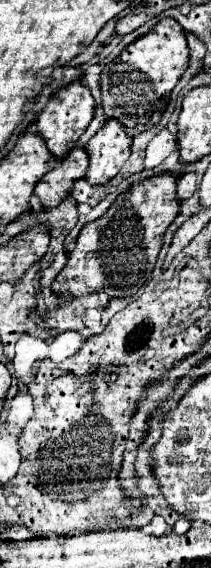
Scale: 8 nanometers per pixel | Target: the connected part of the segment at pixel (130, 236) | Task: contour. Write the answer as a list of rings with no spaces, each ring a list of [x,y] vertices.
[[[171,174],[145,178],[131,186],[131,190],[119,196],[101,218],[85,224],[67,266],[53,280],[51,290],[61,294],[63,300],[87,296],[91,292],[105,292],[109,298],[133,298],[151,278],[165,230],[179,214],[175,190],[177,178]]]

